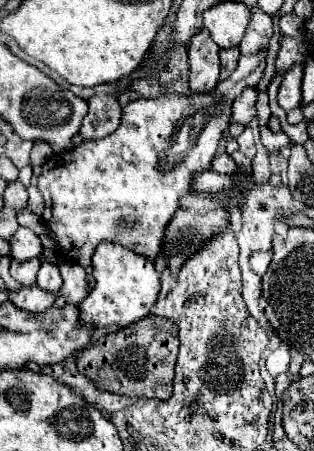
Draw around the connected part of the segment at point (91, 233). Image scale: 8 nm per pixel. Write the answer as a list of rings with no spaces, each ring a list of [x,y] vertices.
[[[262,48],[256,56],[240,56],[238,68],[232,72],[232,76],[218,82],[210,94],[194,94],[192,98],[170,94],[156,100],[136,98],[122,108],[122,120],[116,132],[100,140],[84,140],[70,152],[54,154],[42,166],[42,174],[38,178],[38,190],[44,198],[42,222],[58,240],[58,252],[68,260],[78,262],[86,270],[88,292],[92,292],[92,286],[96,286],[92,280],[92,252],[102,240],[112,240],[150,260],[156,260],[162,254],[168,220],[172,220],[172,216],[178,212],[180,198],[194,194],[192,180],[204,170],[210,170],[218,140],[230,126],[230,106],[244,88],[256,86],[264,72],[264,60],[266,48]]]

